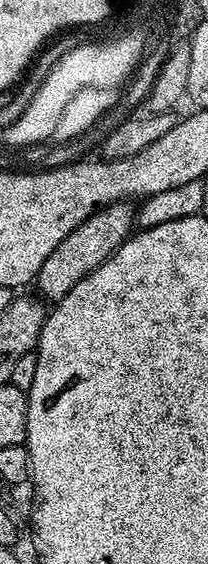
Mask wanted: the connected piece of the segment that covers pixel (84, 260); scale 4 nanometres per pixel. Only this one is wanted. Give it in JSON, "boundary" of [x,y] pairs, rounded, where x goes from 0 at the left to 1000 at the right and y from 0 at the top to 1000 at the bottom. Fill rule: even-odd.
{"boundary":[[[620,358],[529,360],[514,367],[476,367],[365,406],[346,406],[346,413],[327,413],[327,420],[308,420],[308,427],[288,427],[269,441],[250,441],[231,463],[212,463],[183,486],[173,511],[183,509],[188,520],[178,521],[207,532],[303,530],[346,512],[346,505],[404,498],[423,484],[471,475],[615,422],[649,395],[654,374]]]}

